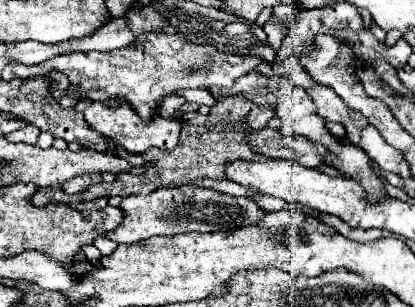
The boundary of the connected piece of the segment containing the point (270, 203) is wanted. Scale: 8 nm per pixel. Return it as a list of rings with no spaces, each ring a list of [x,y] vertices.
[[[263,195],[263,197],[255,197],[255,201],[265,207],[265,212],[283,211],[283,209],[289,209],[289,205],[281,199],[275,199],[275,197],[269,197],[269,195]]]

